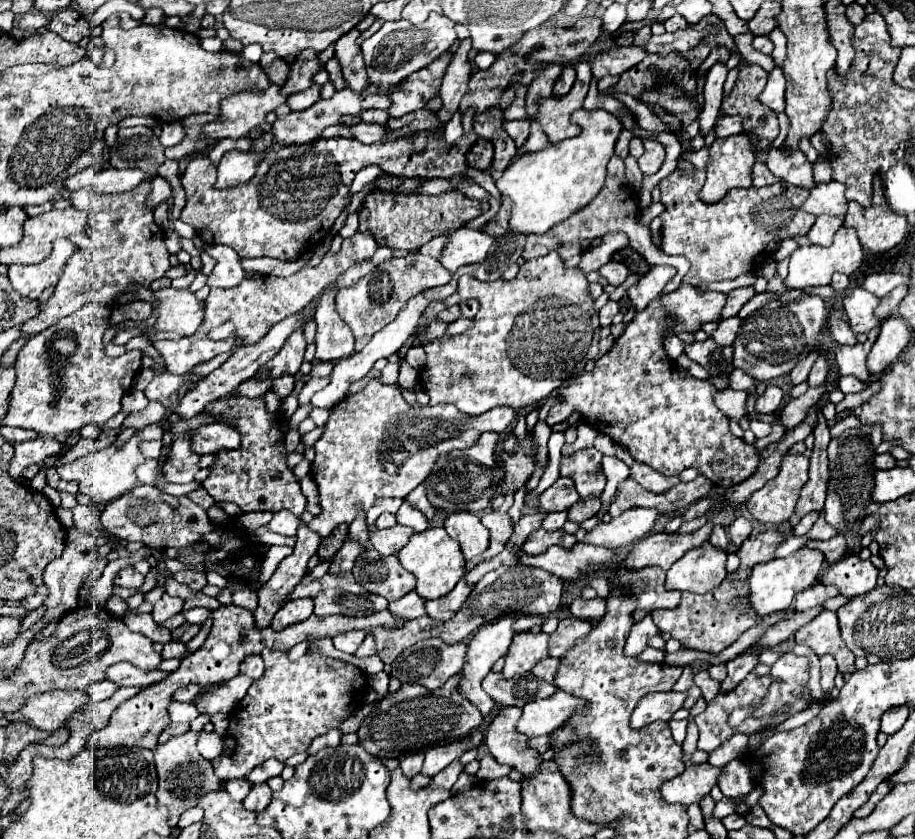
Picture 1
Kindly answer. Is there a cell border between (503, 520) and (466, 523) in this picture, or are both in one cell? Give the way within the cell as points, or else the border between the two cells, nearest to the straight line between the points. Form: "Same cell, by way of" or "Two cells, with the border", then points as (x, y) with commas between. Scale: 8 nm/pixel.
Two cells, with the border (466, 561), (471, 561), (471, 558), (478, 557), (479, 554), (485, 552), (489, 547), (490, 532), (483, 526), (480, 514)

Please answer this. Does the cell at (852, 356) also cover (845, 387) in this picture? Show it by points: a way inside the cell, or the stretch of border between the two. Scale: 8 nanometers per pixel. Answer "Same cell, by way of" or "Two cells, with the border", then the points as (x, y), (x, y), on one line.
Two cells, with the border (837, 376), (853, 375), (856, 376), (860, 381), (869, 383)

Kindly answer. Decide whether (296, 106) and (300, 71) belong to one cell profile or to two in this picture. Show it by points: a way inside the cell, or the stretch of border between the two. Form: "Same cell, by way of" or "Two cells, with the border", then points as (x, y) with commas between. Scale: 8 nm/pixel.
Two cells, with the border (286, 97), (289, 97), (291, 94), (297, 92), (302, 92), (303, 90), (309, 88), (311, 84), (314, 84)

